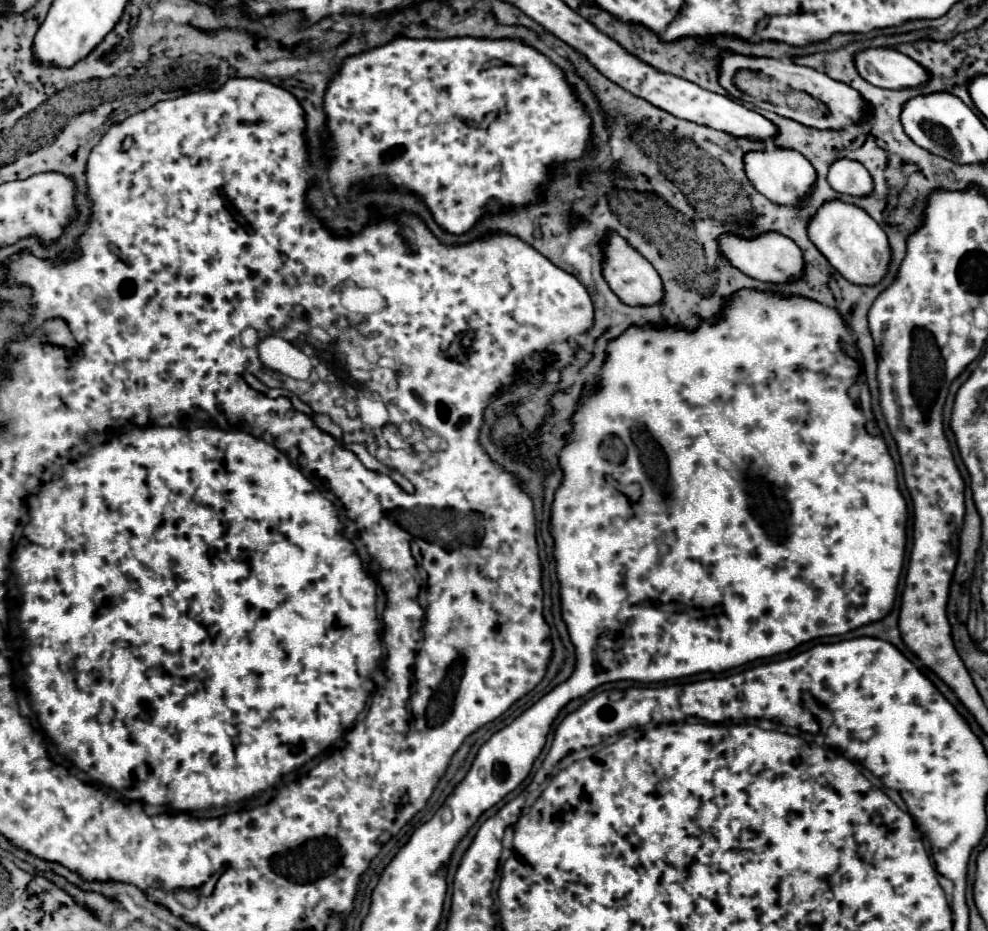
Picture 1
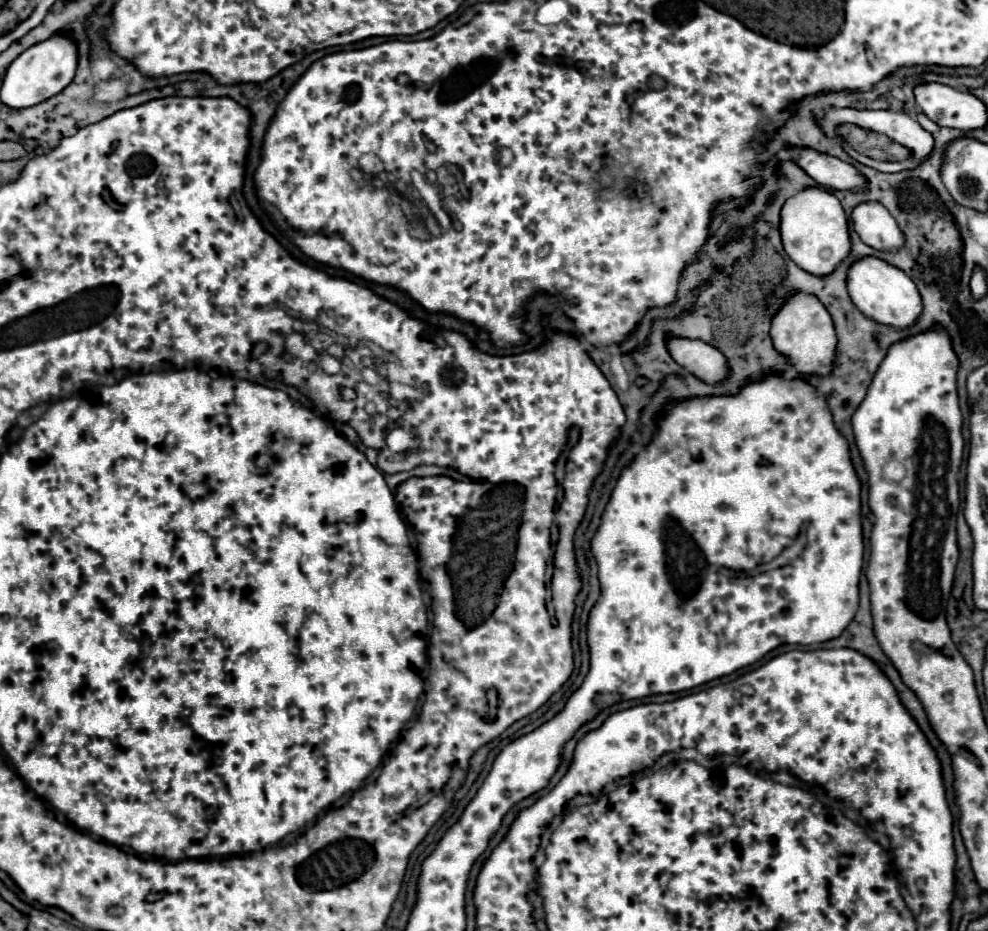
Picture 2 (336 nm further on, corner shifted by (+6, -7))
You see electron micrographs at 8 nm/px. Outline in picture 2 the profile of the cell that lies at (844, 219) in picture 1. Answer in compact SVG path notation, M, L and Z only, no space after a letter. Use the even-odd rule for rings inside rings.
M863 256L855 260L847 270L847 292L853 300L853 304L869 318L881 324L891 324L897 328L911 326L917 316L921 314L921 296L917 292L917 286L913 280L897 266L891 266L889 262L875 258L875 256Z

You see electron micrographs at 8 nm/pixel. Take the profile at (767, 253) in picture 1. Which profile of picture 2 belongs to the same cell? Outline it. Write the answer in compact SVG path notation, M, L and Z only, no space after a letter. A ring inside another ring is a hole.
M795 292L785 298L783 306L771 318L769 330L775 348L789 358L789 362L799 372L817 372L827 374L833 364L837 336L833 330L833 322L821 300L811 292Z

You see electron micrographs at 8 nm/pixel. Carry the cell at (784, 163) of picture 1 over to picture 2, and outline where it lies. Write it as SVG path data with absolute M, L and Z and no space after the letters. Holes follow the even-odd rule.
M803 188L781 206L781 240L787 256L811 274L829 274L851 248L847 218L839 200L823 188Z

